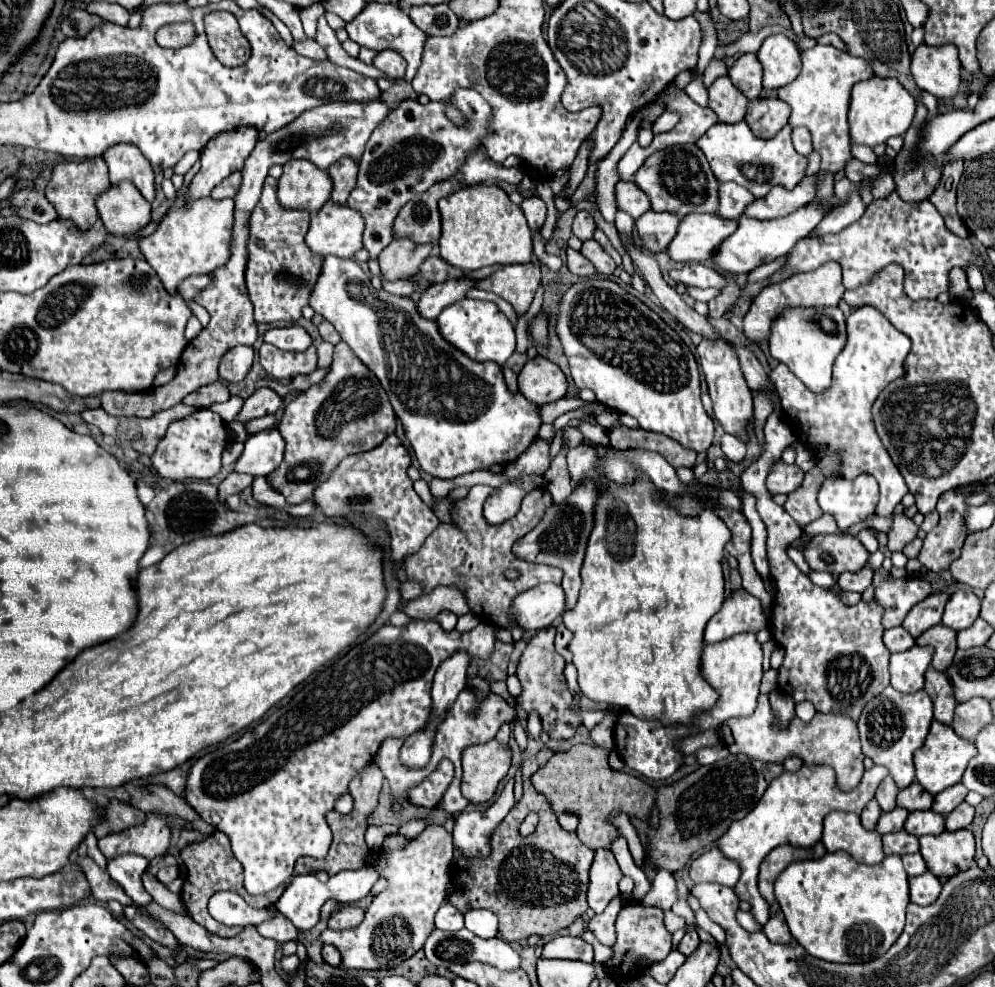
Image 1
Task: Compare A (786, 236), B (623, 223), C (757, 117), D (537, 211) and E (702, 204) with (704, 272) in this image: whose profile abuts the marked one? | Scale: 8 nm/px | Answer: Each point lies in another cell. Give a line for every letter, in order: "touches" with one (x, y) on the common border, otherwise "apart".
A: touches (717, 269)
B: apart
C: apart
D: apart
E: apart

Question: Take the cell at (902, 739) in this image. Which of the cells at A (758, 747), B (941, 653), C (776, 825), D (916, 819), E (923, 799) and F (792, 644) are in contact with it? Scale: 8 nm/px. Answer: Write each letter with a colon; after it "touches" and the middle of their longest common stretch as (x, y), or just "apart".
A: touches (859, 739)
B: apart
C: touches (883, 766)
D: apart
E: touches (907, 785)
F: touches (871, 699)

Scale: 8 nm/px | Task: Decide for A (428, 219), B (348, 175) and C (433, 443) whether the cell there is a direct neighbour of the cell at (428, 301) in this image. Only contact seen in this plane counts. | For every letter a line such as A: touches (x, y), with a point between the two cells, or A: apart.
A: apart
B: apart
C: touches (422, 314)

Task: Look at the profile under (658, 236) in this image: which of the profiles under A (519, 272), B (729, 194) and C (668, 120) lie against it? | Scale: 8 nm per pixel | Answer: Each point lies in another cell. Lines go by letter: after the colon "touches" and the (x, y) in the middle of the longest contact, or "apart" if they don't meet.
A: apart
B: apart
C: apart

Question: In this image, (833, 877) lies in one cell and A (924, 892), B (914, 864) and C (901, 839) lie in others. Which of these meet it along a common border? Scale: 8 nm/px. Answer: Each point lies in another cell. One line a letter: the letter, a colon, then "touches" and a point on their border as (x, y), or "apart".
A: touches (909, 889)
B: touches (903, 866)
C: touches (893, 854)

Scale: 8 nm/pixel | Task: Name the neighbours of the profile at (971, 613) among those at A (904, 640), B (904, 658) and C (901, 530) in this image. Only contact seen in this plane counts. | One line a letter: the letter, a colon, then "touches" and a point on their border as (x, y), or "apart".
A: apart
B: apart
C: apart

